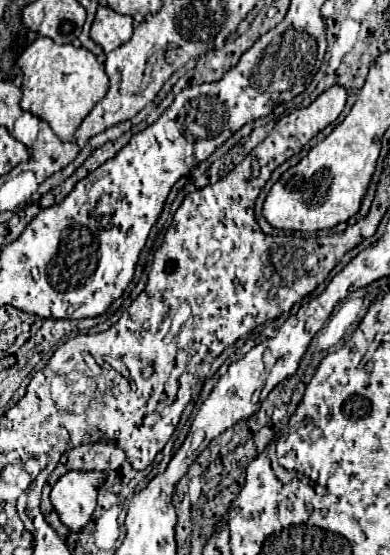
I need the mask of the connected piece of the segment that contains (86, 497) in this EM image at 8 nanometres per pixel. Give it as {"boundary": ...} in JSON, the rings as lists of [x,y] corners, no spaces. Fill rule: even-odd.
{"boundary":[[[70,470],[54,484],[50,500],[70,532],[82,532],[90,522],[98,490],[104,486],[106,478],[106,472]]]}

